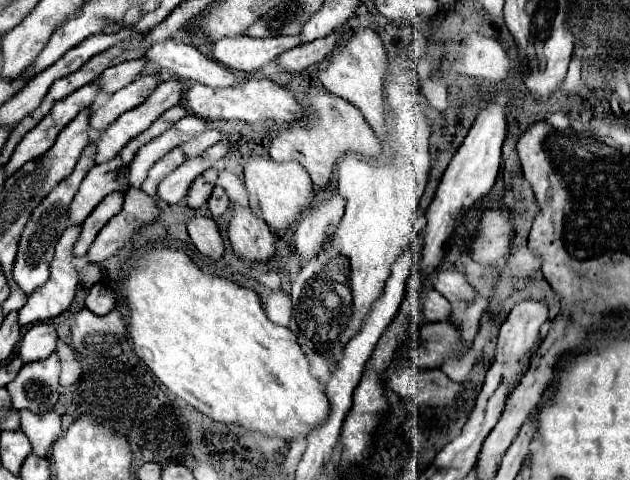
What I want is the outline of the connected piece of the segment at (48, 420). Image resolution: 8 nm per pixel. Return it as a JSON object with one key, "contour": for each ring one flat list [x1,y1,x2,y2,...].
{"contour":[[31,411,21,413,21,431,29,437,33,445,33,453,47,457,51,453,51,445,61,435,61,417,53,411,45,415,33,415]]}

